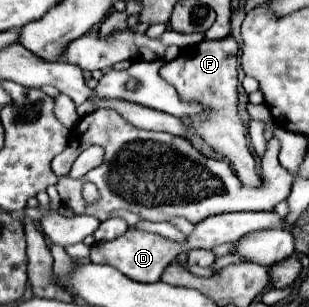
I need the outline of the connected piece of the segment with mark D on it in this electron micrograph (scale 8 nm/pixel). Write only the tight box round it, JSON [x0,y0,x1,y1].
[91,230,183,282]

